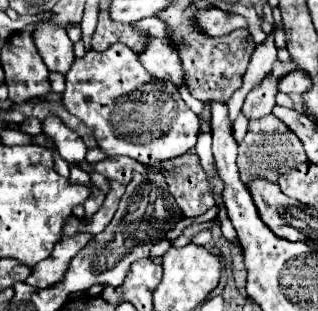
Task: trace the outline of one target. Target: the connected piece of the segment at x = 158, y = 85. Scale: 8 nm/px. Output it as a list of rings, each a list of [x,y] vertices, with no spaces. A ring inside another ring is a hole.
[[[113,44],[105,52],[89,50],[83,58],[75,58],[67,72],[63,104],[91,128],[97,146],[107,156],[129,156],[153,166],[189,152],[197,142],[199,118],[183,102],[177,86],[149,76],[125,44]]]

